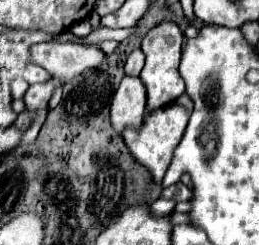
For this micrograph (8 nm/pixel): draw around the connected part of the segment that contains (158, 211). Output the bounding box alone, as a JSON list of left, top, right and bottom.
[151,198,176,216]

